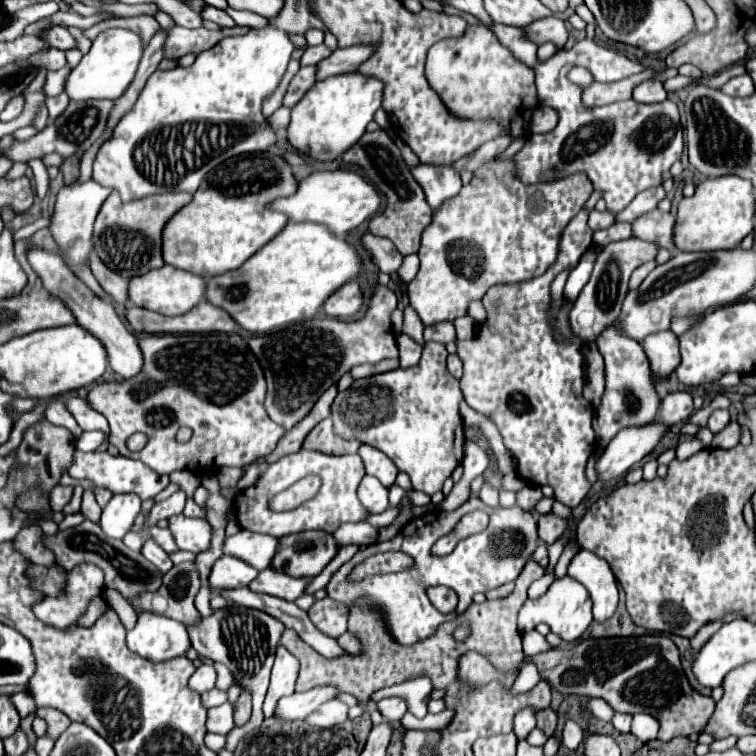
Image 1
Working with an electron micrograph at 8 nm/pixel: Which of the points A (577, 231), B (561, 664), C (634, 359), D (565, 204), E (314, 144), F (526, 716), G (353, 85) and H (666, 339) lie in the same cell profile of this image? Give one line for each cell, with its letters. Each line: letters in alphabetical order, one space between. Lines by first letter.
A
B
C
D
E G
F
H

